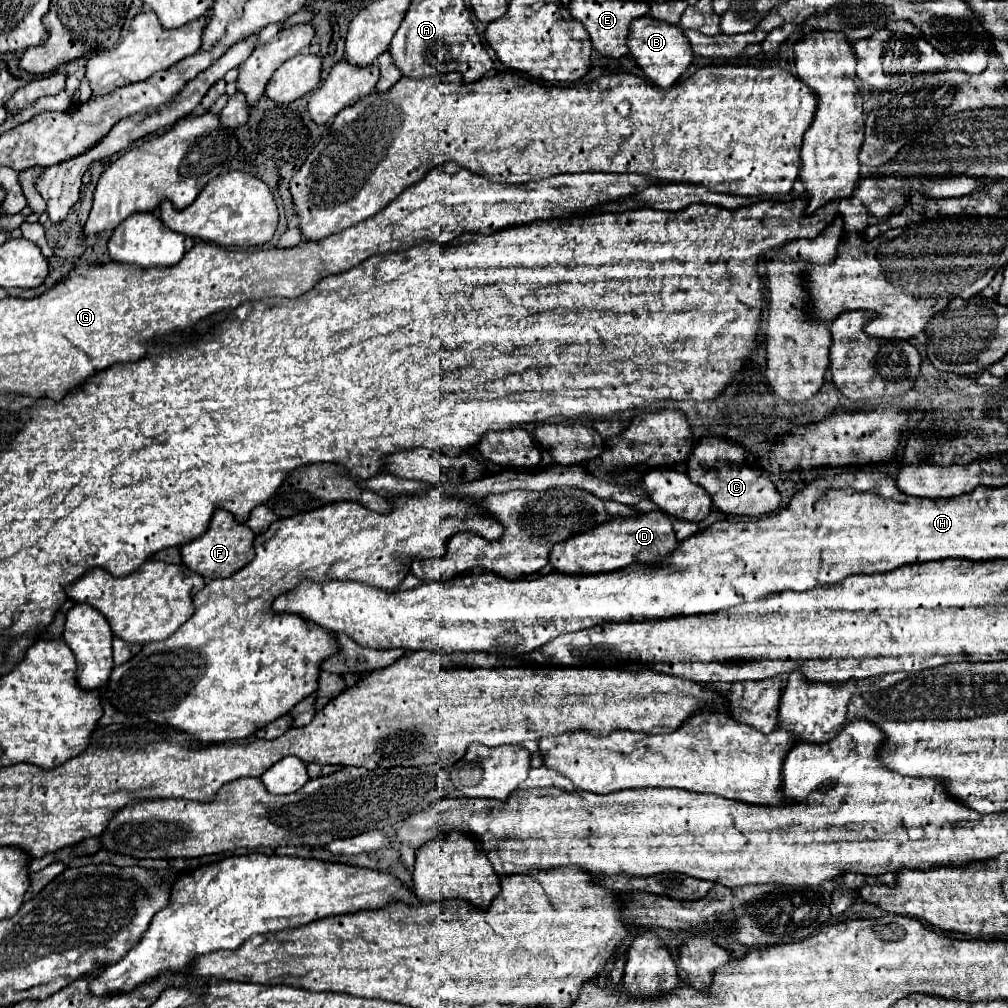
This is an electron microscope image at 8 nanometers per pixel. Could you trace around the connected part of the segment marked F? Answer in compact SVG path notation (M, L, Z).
M218 510L212 518L210 528L206 530L206 534L202 534L200 538L184 544L180 548L182 552L182 562L196 574L214 580L214 578L228 578L234 572L238 572L240 568L244 568L252 558L254 558L254 532L246 526L246 524L238 524L234 520L234 516L226 510Z

